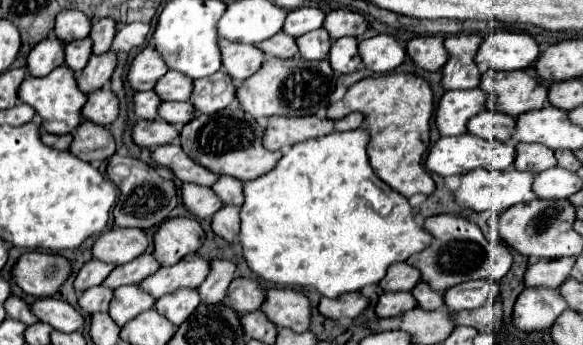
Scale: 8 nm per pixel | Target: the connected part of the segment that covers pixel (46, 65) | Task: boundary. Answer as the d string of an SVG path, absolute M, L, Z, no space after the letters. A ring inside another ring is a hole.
M45 38L27 56L27 70L31 76L47 76L53 68L63 66L63 42L57 38Z

